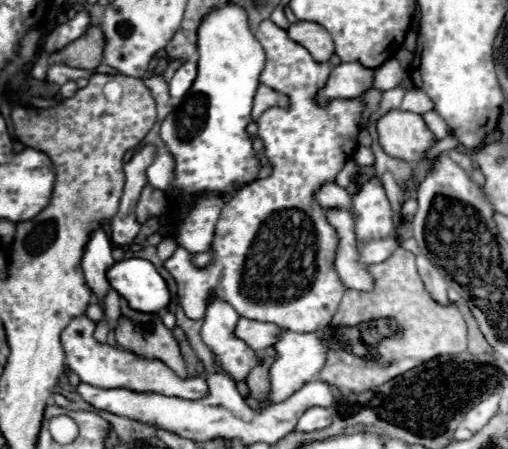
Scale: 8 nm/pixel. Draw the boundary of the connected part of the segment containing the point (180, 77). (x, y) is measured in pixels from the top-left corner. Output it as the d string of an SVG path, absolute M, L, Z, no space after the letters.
M190 59L174 73L174 77L170 81L170 95L182 97L192 87L194 79L196 79L196 59Z

